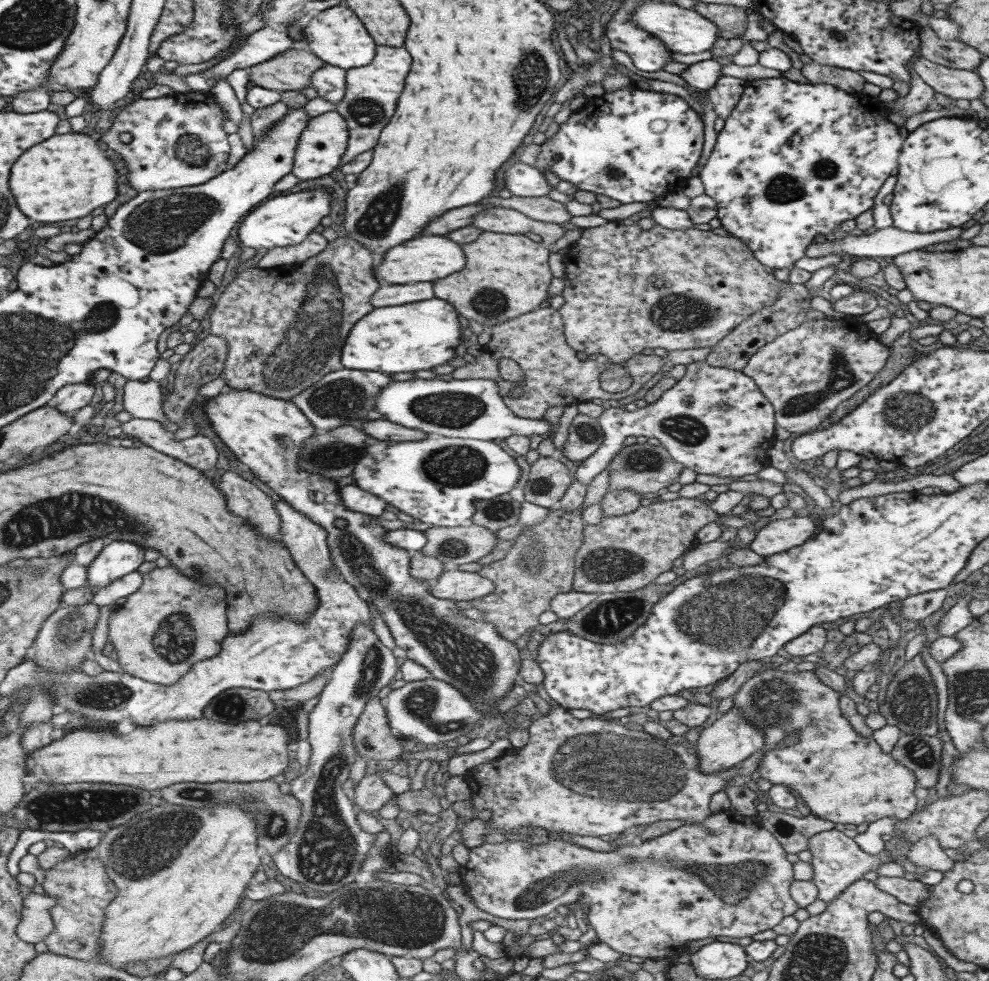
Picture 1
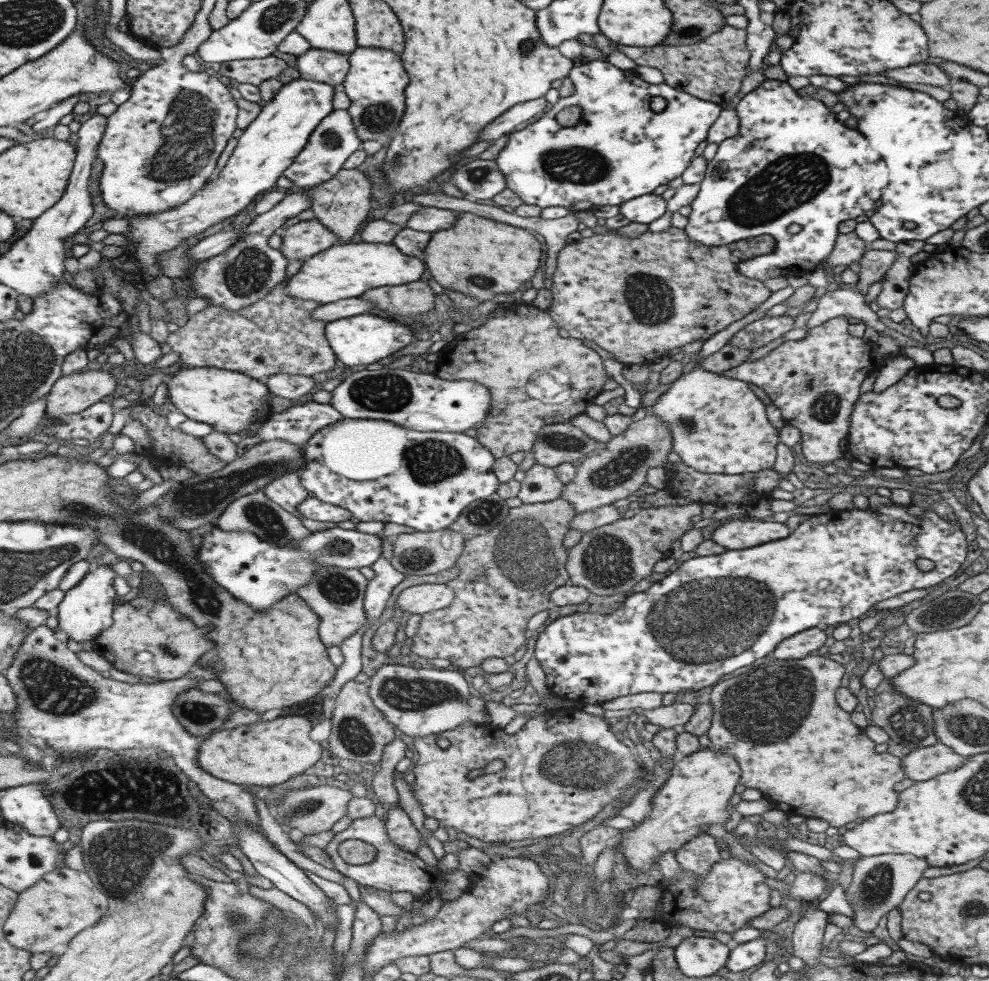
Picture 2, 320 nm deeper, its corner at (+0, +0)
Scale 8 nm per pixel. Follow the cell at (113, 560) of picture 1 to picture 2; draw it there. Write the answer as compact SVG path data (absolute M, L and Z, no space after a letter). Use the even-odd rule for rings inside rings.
M104 564L94 566L83 582L68 590L66 597L60 602L58 606L59 629L73 642L94 643L104 631L113 626L115 596L118 594L114 587L114 578L117 576L111 567Z

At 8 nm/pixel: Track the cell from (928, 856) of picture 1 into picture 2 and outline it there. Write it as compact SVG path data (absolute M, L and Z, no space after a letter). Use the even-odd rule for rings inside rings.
M878 854L860 856L855 860L851 870L851 882L844 890L845 900L852 910L851 922L855 928L863 932L871 932L881 916L903 900L903 897L916 885L923 870L928 864L912 854Z

